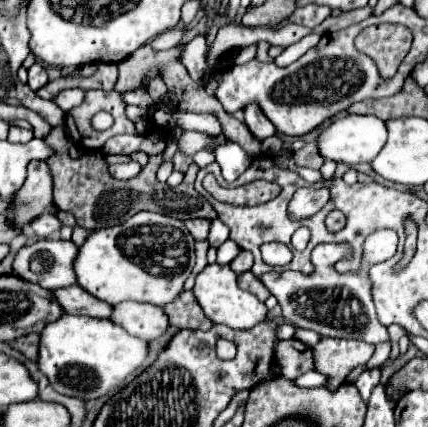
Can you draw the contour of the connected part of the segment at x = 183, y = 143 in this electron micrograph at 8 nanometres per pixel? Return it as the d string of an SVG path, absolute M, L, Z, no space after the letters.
M184 132L178 138L178 148L184 156L194 156L198 150L202 150L210 142L212 142L212 138L202 132Z

